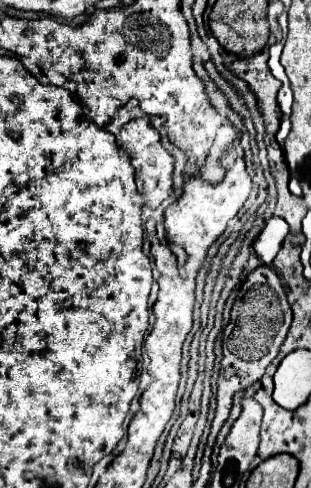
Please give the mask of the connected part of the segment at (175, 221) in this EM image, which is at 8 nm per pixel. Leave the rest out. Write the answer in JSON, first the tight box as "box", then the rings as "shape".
{"box":[164,148,252,280],"shape":[[[236,148],[236,160],[226,170],[224,182],[220,186],[210,186],[204,180],[188,182],[186,188],[184,188],[182,198],[176,200],[172,206],[168,206],[166,216],[164,216],[166,236],[168,236],[170,242],[180,244],[188,252],[188,262],[184,266],[188,280],[195,280],[198,270],[202,266],[202,260],[208,254],[208,248],[226,230],[228,220],[232,220],[236,216],[236,212],[242,208],[242,204],[248,198],[250,190],[252,190],[252,178],[246,172],[244,148]]]}

